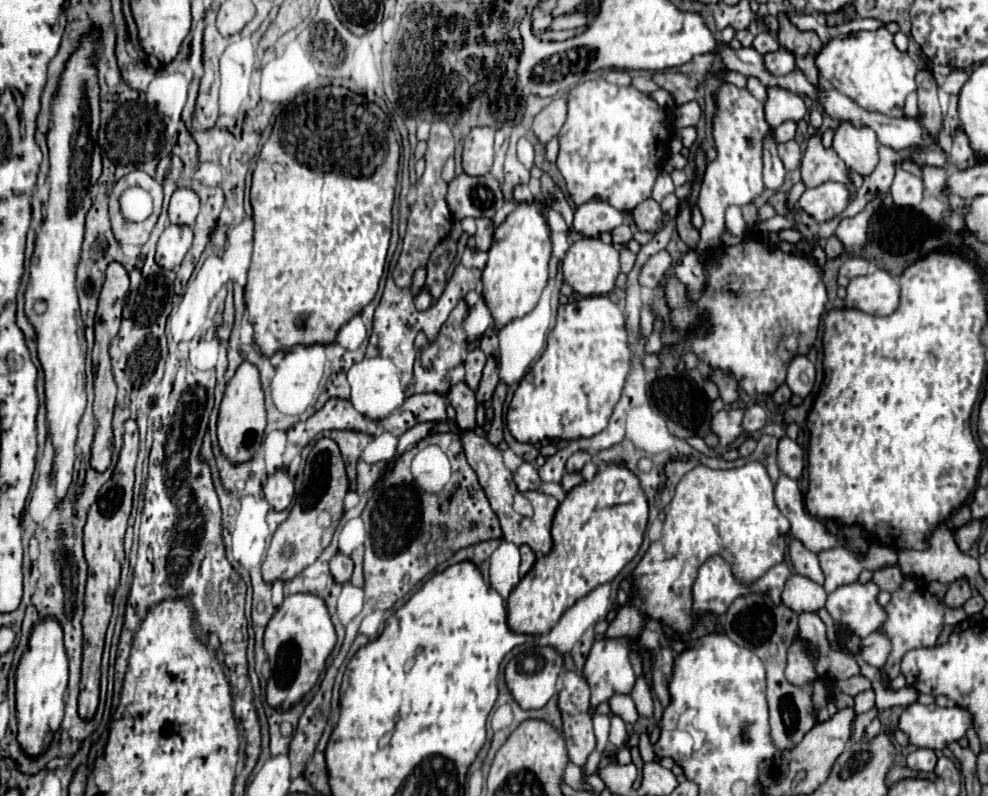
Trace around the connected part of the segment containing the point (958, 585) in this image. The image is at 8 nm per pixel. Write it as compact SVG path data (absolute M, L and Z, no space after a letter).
M956 579L950 587L948 593L944 597L944 603L950 607L962 607L970 597L972 597L972 587L968 583L968 579Z

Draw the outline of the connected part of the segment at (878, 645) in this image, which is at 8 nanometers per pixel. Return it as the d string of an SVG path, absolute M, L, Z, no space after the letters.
M874 631L874 633L868 635L866 639L862 639L862 647L864 647L864 649L862 649L862 655L860 655L860 657L862 657L866 663L870 663L870 665L882 669L884 663L886 663L886 659L888 659L888 655L890 655L892 643L890 643L890 639L888 639L884 633Z

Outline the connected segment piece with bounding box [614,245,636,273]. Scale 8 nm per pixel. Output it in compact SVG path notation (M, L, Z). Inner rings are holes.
M614 245L618 251L620 251L620 263L622 263L622 271L624 273L630 273L632 267L634 267L634 261L636 261L636 255L628 251L626 245Z

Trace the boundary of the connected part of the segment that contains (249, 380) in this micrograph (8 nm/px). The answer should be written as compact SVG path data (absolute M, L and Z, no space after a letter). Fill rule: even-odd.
M244 361L236 375L230 379L224 391L224 399L220 403L220 413L218 413L218 425L216 425L216 435L218 435L218 445L224 457L232 465L240 465L250 461L262 443L266 427L266 409L264 409L264 393L260 387L260 377L256 365Z

